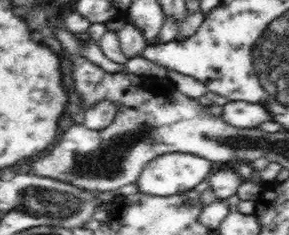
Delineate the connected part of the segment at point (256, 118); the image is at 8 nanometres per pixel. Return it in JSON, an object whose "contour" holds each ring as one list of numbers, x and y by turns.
{"contour":[[246,101,228,102,223,107,220,118,238,129,254,129,262,123,272,121,272,114,262,105]]}

